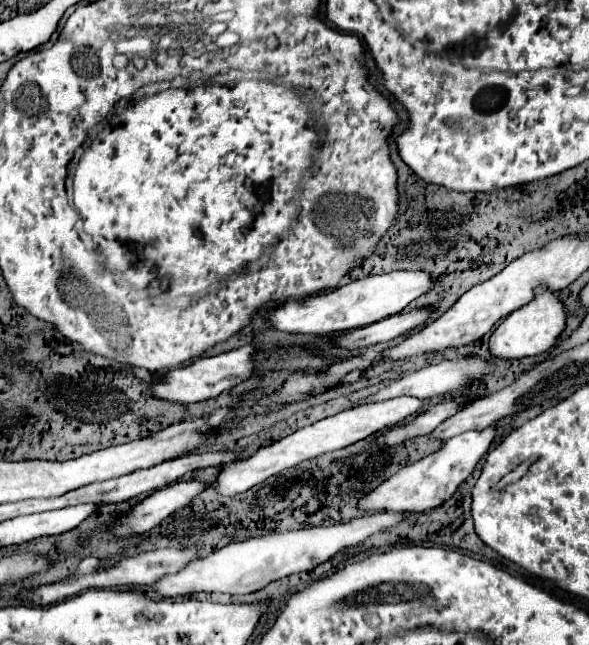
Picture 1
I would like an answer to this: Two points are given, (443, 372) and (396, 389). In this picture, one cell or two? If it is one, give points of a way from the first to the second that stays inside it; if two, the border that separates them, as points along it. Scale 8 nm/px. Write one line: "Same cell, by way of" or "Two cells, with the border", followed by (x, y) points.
Same cell, by way of (419, 381)

